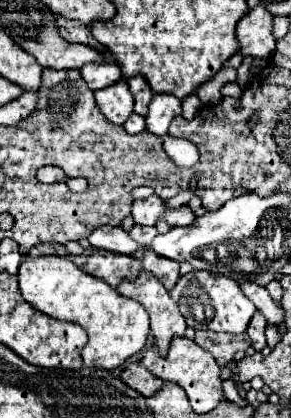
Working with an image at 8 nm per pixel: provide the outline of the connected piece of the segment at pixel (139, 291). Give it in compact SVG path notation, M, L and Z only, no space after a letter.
M141 271L137 279L119 283L117 291L125 297L137 299L145 305L149 317L151 317L151 331L155 337L155 343L159 347L159 353L165 355L169 349L169 343L175 335L185 335L187 323L179 313L177 303L171 299L169 291L163 287L163 283L149 275L147 271Z

